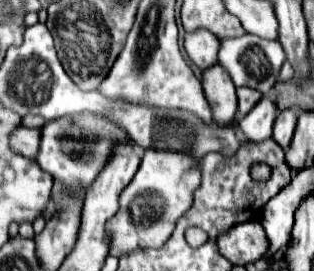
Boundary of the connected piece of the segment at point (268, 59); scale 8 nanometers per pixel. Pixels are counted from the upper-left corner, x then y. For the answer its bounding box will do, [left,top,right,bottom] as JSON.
[219,33,285,95]

